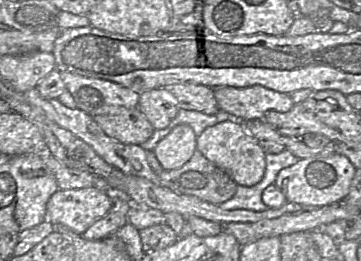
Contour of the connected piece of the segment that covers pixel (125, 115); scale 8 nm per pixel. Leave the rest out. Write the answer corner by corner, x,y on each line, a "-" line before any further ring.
138,107
97,115
93,119
108,136
124,144
141,145
155,130

